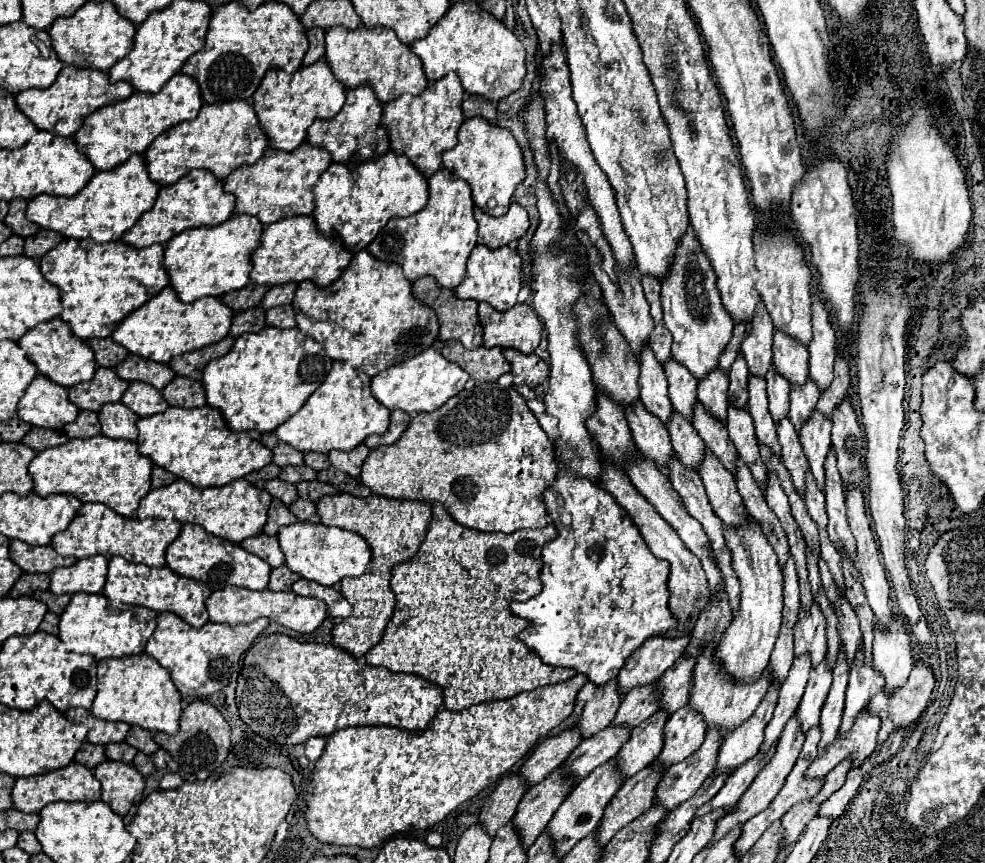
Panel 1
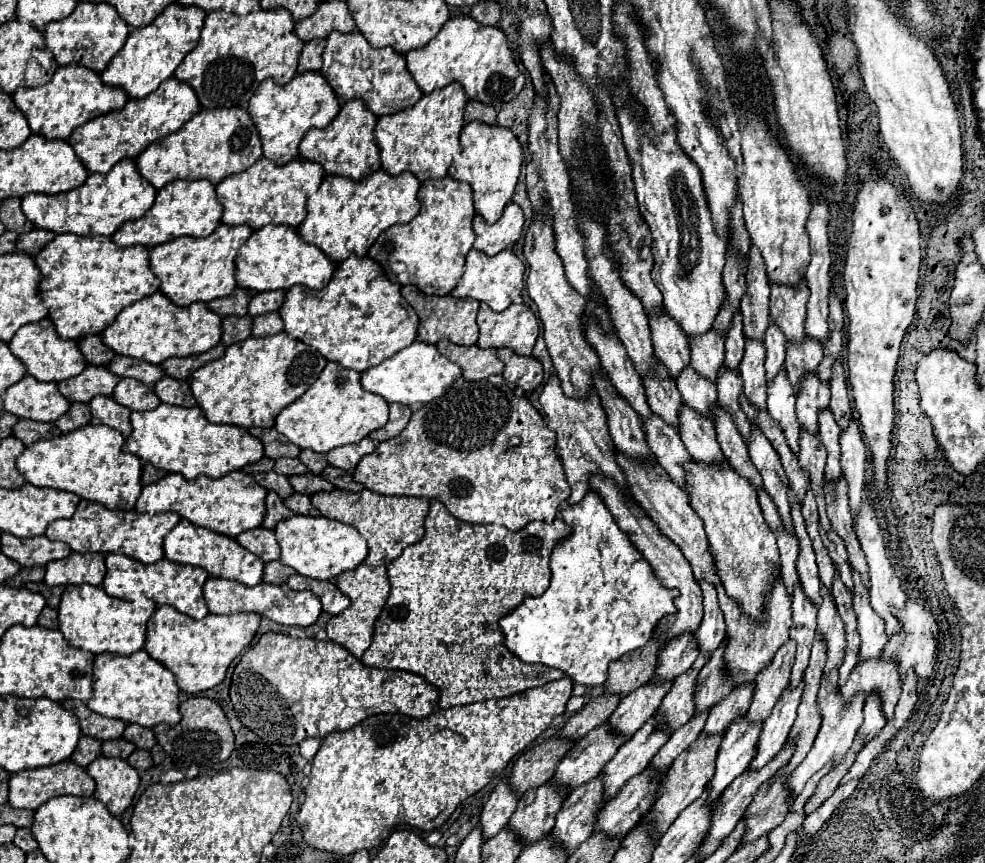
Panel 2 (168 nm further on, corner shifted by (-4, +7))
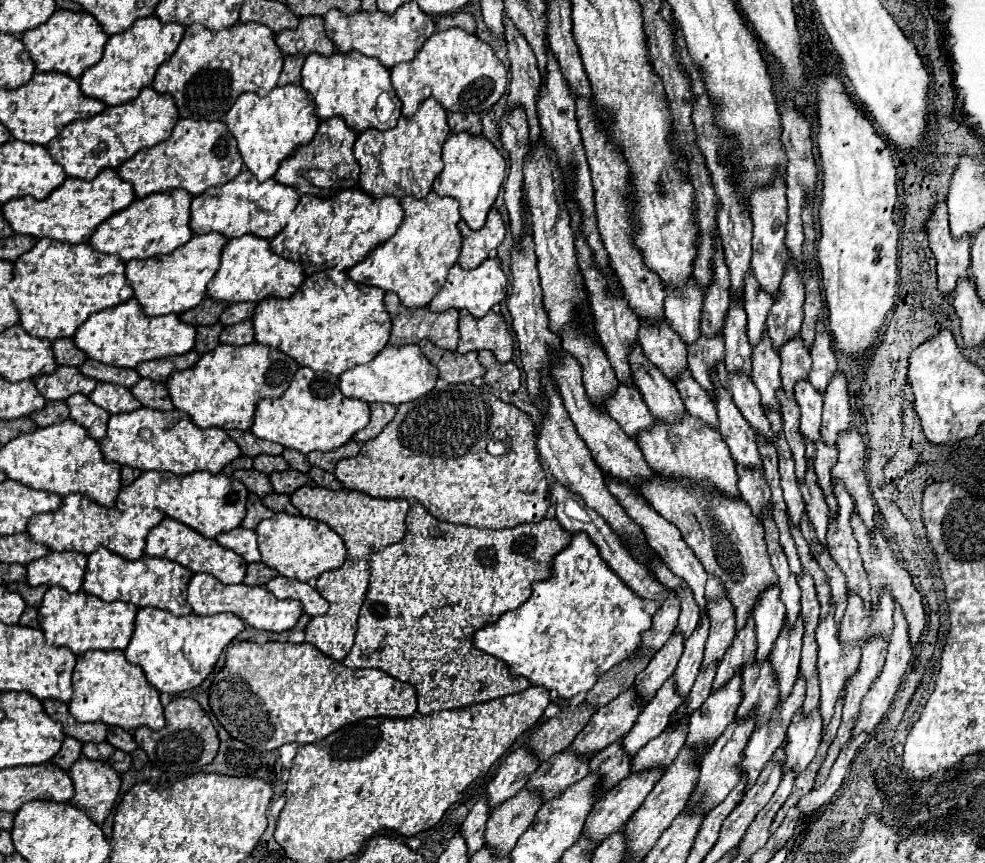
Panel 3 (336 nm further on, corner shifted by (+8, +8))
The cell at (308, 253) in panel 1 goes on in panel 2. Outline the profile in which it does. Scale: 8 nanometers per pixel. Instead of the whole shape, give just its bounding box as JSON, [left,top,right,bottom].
[236,225,336,291]

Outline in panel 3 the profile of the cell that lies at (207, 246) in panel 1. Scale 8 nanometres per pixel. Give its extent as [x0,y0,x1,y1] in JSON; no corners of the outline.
[126,232,226,316]

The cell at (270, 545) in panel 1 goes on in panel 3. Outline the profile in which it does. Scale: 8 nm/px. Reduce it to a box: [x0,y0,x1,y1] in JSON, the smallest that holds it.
[216,526,260,562]

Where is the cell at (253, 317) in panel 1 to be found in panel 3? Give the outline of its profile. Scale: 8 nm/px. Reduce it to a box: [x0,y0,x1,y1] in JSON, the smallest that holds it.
[194,324,222,354]

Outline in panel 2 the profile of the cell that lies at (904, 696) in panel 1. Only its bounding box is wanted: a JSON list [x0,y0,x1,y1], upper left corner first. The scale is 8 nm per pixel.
[884,601,936,681]

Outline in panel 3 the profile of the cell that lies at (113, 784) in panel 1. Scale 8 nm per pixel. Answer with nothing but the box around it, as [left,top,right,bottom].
[68,758,120,824]

